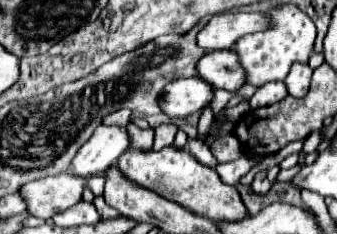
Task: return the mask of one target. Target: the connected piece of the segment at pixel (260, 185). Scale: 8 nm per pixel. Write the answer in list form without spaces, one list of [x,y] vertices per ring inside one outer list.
[[[265,169],[265,171],[259,171],[259,173],[253,177],[251,189],[253,189],[255,193],[263,195],[263,193],[267,193],[267,191],[269,191],[269,187],[271,187],[271,181],[267,179],[267,169]]]

